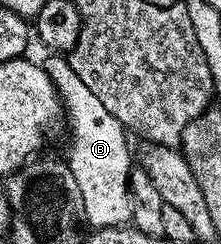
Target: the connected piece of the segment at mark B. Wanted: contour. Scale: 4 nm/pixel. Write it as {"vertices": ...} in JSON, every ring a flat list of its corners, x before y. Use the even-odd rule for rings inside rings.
{"vertices":[[52,56,46,62,50,80,60,94,66,122,72,125,72,152,66,156,78,188,82,188,84,216,92,228,102,226,123,226,132,220,132,193,128,178,134,169,134,158,128,155,126,128,110,111,98,101,98,96,82,84,82,80,71,68,67,57],[125,134,125,135,124,135],[133,162,133,163,132,163]]}

